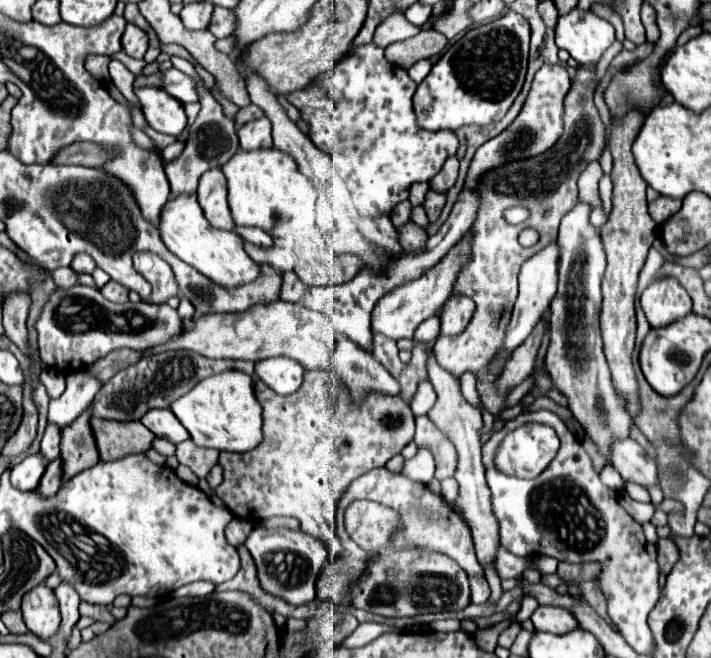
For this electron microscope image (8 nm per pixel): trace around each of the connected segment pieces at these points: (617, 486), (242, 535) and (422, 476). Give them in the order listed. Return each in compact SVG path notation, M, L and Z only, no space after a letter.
M604 466L602 472L600 472L600 478L604 480L606 486L622 492L622 476L620 476L620 472L614 466Z
M232 518L230 524L226 526L226 540L232 546L240 546L244 544L244 540L248 538L248 534L252 532L252 524L248 520L240 520L240 518Z
M420 448L414 458L404 462L400 474L414 480L414 482L420 482L420 484L430 482L434 478L434 456L432 456L432 452L428 448Z

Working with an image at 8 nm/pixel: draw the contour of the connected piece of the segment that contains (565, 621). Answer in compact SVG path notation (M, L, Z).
M538 606L532 614L532 622L536 630L550 634L568 634L580 628L576 616L560 606Z

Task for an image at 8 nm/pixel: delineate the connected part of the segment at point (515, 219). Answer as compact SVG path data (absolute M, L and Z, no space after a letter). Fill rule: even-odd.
M524 204L510 206L510 208L506 208L504 218L506 218L506 222L508 222L508 224L520 224L520 222L528 220L528 208L526 208Z

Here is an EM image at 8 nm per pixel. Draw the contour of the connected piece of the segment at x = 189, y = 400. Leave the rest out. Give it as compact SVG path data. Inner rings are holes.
M236 370L210 376L208 380L196 384L196 388L192 388L180 400L176 400L170 410L190 432L190 438L196 446L248 452L262 442L262 408L254 396L252 382L252 376Z

